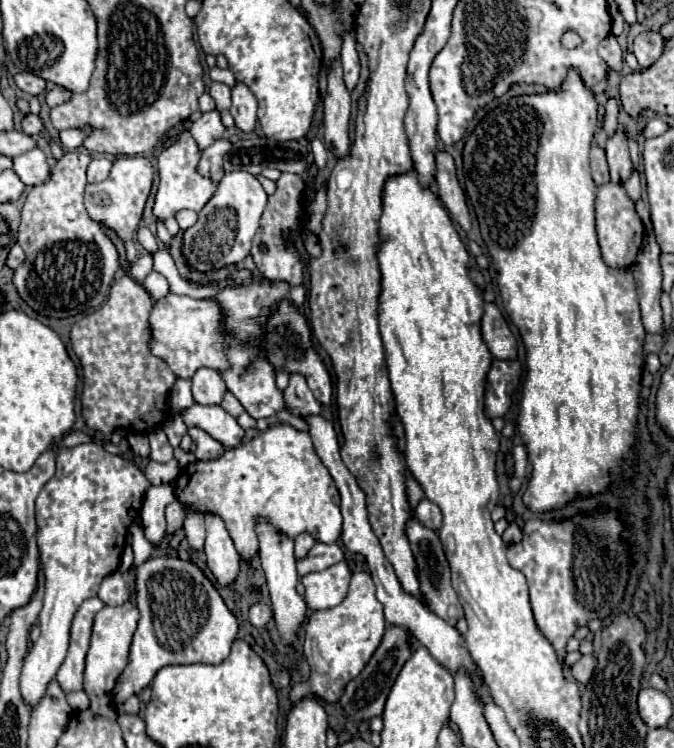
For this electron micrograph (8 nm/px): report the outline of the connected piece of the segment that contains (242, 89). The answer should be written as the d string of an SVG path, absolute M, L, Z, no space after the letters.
M236 82L232 86L230 114L234 116L234 122L242 132L252 132L254 130L256 108L258 108L258 102L256 102L256 96L252 94L252 90L244 82Z

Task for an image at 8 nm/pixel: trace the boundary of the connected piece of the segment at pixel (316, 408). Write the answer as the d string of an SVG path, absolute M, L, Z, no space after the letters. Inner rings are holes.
M300 374L290 376L290 384L284 390L284 402L292 416L308 418L308 416L318 416L322 412L322 404L312 396L304 376Z

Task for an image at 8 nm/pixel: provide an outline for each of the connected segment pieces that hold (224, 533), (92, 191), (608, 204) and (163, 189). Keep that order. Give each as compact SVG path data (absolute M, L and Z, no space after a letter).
M206 514L206 558L208 568L216 576L218 584L228 588L236 582L240 572L240 554L236 552L232 538L224 522L212 514Z
M122 156L114 162L112 172L104 182L86 186L84 206L88 210L88 216L94 222L98 222L98 224L102 224L118 234L118 238L126 246L126 254L128 254L130 262L134 262L138 256L136 246L134 246L134 234L136 234L138 224L142 220L142 212L144 212L144 204L146 204L146 198L148 198L150 188L152 188L152 180L154 180L154 168L152 168L148 158Z
M602 184L596 192L596 232L602 248L602 258L612 268L628 268L636 260L636 254L642 246L644 224L634 210L634 202L626 194L622 184Z
M182 132L180 138L170 148L162 150L162 154L158 156L160 186L158 186L156 204L154 204L154 216L156 218L166 220L166 218L174 216L176 212L180 212L184 208L200 212L206 206L206 202L214 196L216 182L212 182L210 178L206 178L198 172L200 158L202 158L202 150L200 150L200 146L196 144L196 140L192 138L190 132Z

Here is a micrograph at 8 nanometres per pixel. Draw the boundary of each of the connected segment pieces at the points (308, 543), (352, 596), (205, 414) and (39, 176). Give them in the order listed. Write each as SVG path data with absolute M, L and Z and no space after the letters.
M304 532L304 534L300 534L300 536L294 538L294 544L296 544L296 558L300 560L300 558L308 556L308 552L316 544L316 540L308 532Z
M354 572L348 596L338 606L310 614L304 634L304 656L312 668L308 684L312 690L316 688L316 696L328 700L328 694L332 692L330 686L336 682L348 684L352 678L356 678L380 644L386 622L384 610L374 592L376 586L372 582L372 576L368 572Z
M194 404L192 408L184 410L182 416L184 416L184 422L188 424L188 428L190 426L198 426L198 428L206 430L224 448L234 448L244 438L242 426L222 406L202 406L202 404Z
M36 148L20 158L14 158L14 172L26 186L38 186L50 178L50 166L46 162L46 154Z

